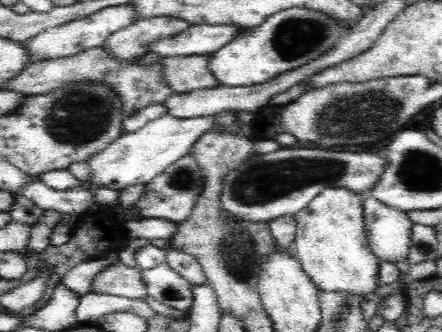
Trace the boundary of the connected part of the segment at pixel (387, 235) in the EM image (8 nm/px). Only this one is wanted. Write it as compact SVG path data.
M377 197L362 199L363 218L369 245L383 260L393 262L408 257L414 224L405 212Z

